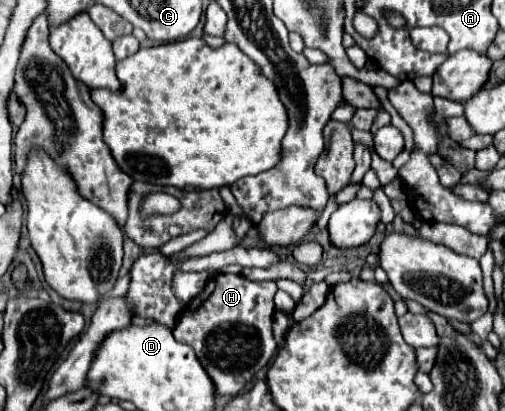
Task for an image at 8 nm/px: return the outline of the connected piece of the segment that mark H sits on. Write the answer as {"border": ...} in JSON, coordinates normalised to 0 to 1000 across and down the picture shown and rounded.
{"border":[[[426,667],[402,715],[386,720],[358,759],[343,813],[347,827],[386,852],[398,891],[418,915],[426,959],[473,959],[545,861],[549,832],[541,822],[537,783],[545,764],[541,720],[545,686],[489,686],[477,667]]]}

